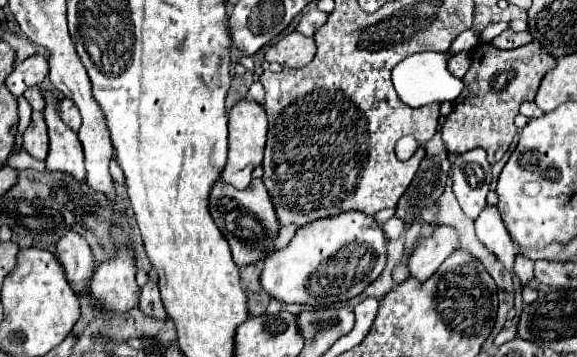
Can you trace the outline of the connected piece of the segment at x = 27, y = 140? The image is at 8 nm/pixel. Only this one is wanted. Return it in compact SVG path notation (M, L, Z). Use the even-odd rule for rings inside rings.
M32 113L32 121L28 129L24 131L24 149L36 157L36 159L46 159L48 155L48 133L46 133L46 121L42 113Z

